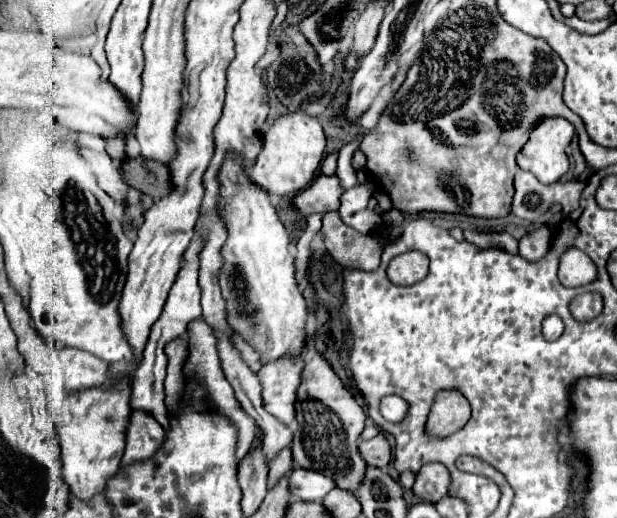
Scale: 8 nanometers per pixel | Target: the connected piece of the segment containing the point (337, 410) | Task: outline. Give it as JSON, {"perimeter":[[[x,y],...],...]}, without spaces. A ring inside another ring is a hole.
{"perimeter":[[[319,352],[309,360],[309,366],[305,364],[303,368],[295,410],[299,430],[293,436],[293,460],[303,468],[315,468],[317,472],[335,476],[339,488],[357,490],[365,468],[357,448],[357,440],[363,432],[365,412]]]}

